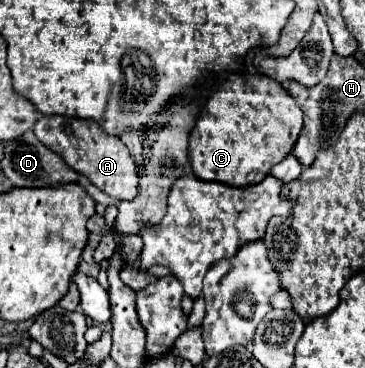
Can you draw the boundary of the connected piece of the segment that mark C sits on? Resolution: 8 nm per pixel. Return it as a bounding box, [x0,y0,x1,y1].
[188,73,304,187]

